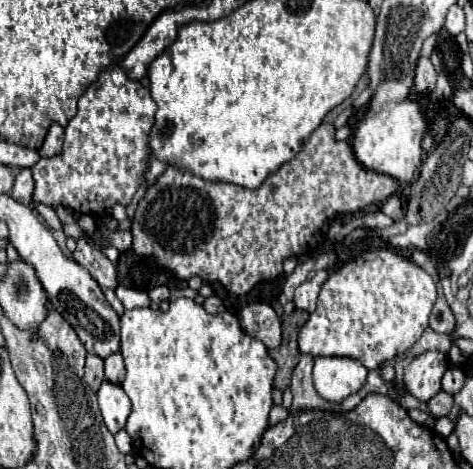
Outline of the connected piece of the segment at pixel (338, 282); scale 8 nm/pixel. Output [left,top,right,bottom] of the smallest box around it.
[298,248,436,370]

